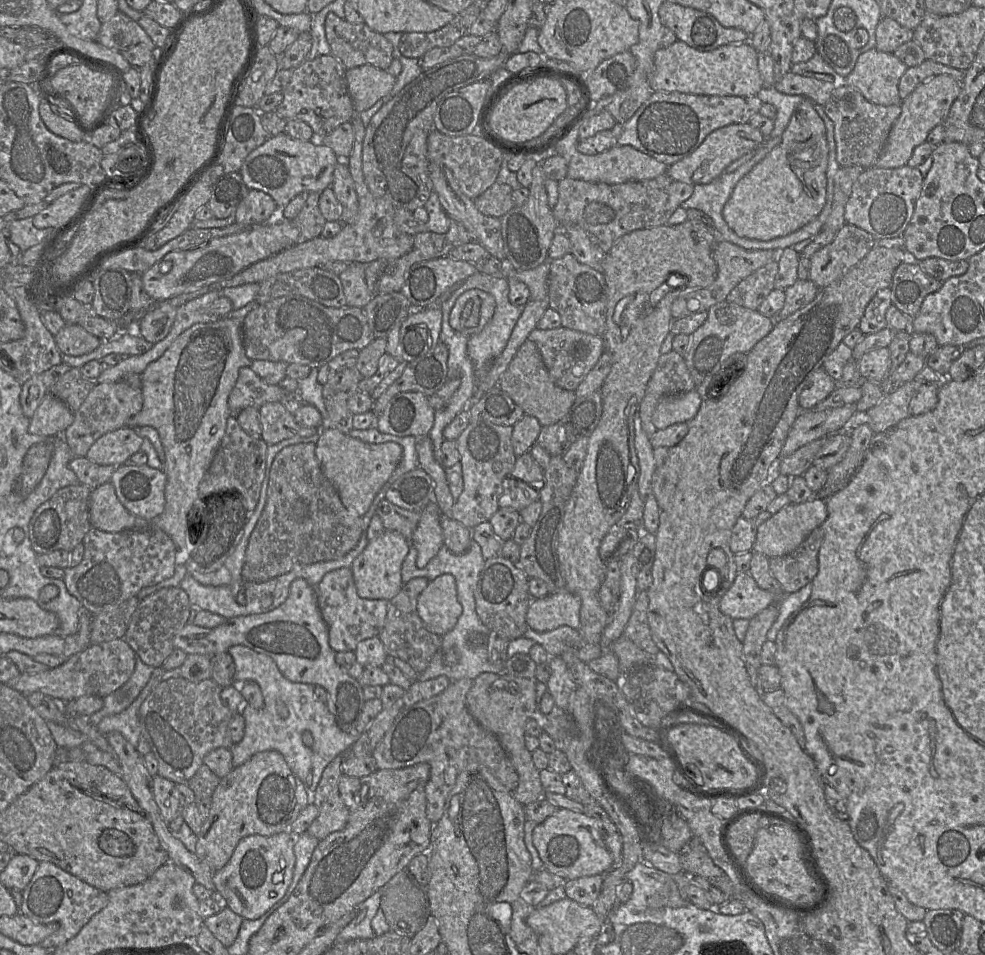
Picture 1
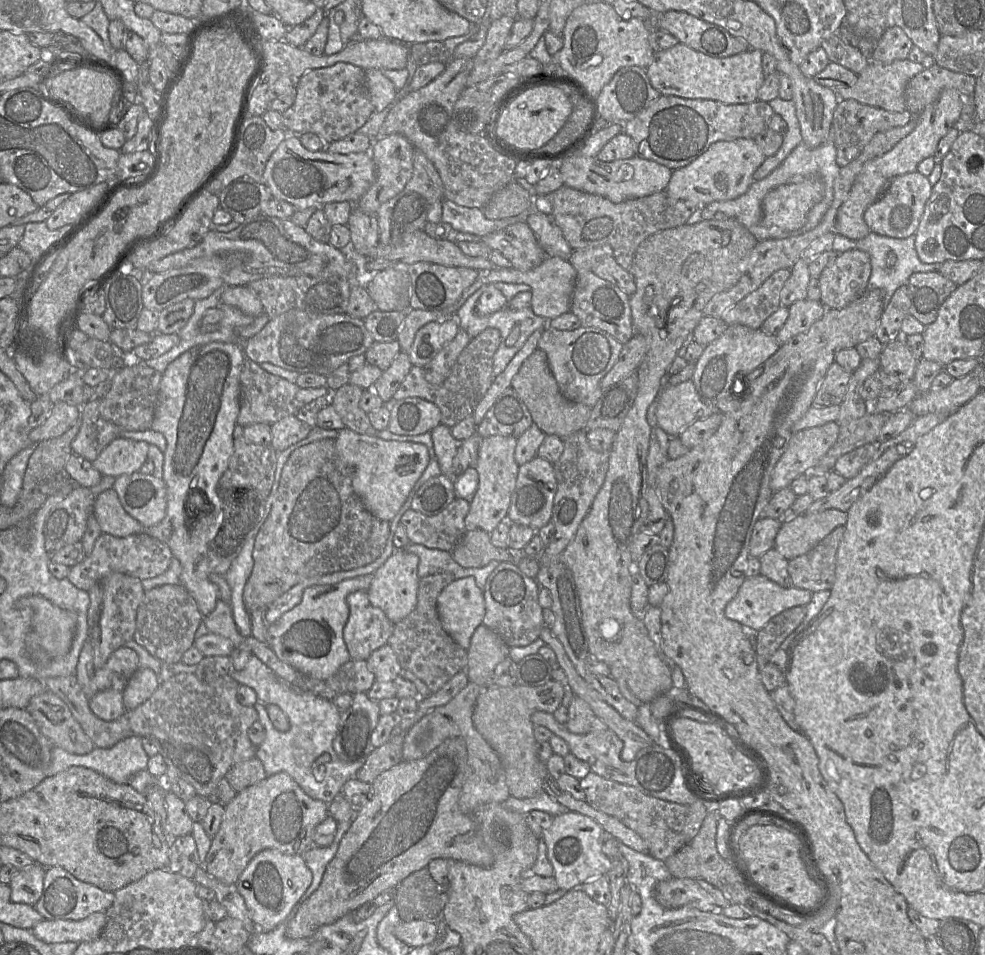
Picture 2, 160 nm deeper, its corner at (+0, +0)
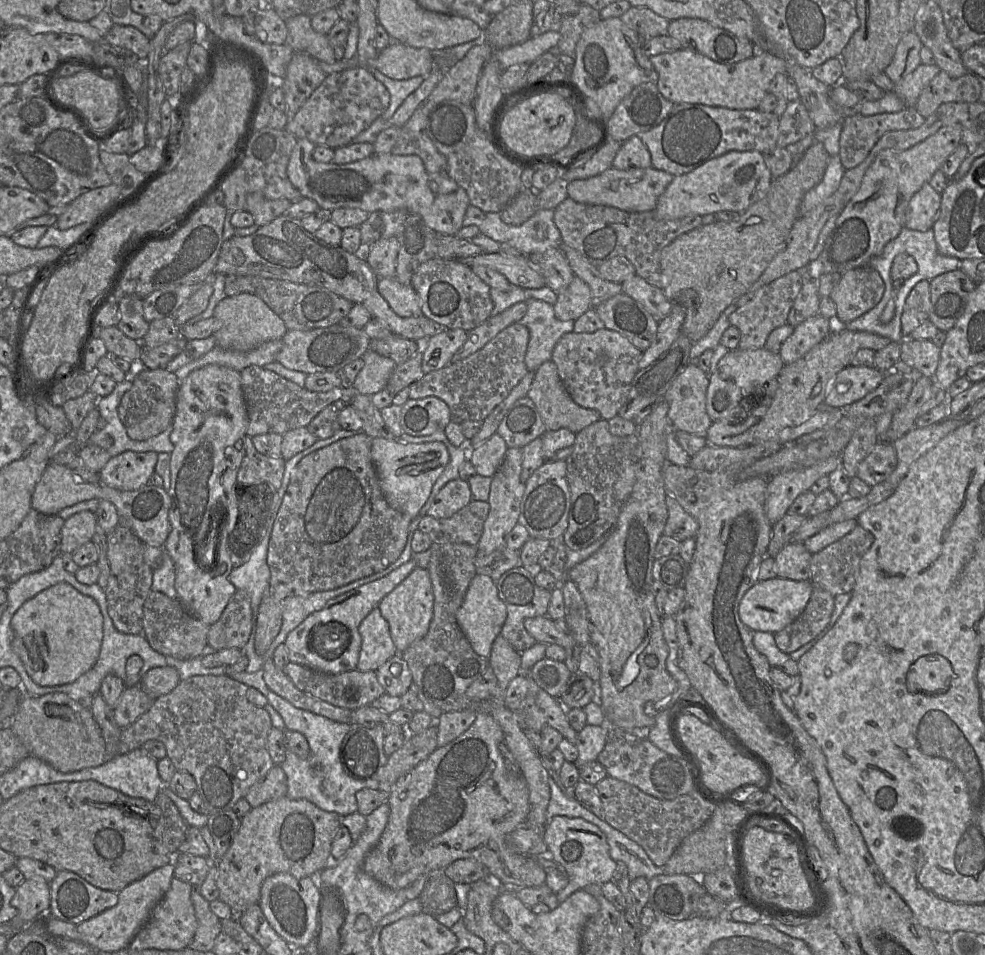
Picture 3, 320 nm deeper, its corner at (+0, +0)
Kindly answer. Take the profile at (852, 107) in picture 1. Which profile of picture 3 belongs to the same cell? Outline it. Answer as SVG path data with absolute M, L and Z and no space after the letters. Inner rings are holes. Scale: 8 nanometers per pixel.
M907 107L895 113L871 116L847 113L841 122L842 129L839 138L839 158L843 168L848 170L861 164L884 134L896 130L916 129L925 122L925 119L914 107Z

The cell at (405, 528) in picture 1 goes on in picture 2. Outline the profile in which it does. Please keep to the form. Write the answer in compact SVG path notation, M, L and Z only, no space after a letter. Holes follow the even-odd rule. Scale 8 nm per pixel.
M456 497L443 511L434 516L408 509L401 516L400 523L411 544L451 552L467 531L465 517L469 509L468 500Z

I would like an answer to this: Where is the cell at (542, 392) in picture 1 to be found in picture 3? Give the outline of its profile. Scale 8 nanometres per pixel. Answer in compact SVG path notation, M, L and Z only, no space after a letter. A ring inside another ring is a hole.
M552 360L545 361L536 369L527 397L535 404L548 431L566 428L577 434L602 419L596 410L583 408L571 399L558 376L556 365Z

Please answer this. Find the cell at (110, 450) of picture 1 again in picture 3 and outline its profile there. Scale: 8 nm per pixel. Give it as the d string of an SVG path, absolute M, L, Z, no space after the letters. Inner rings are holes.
M125 451L109 459L99 472L100 481L121 491L137 490L149 483L158 453Z

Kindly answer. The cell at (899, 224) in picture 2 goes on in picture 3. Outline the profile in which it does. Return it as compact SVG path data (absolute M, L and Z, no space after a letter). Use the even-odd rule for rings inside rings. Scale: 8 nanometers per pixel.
M929 183L923 184L909 201L904 227L925 232L932 229L938 218L941 206L941 193Z

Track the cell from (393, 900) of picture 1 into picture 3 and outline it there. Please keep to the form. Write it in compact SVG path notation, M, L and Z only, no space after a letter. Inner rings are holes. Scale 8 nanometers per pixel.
M443 872L431 873L424 889L418 897L422 913L436 917L445 914L458 906L454 889L455 883Z

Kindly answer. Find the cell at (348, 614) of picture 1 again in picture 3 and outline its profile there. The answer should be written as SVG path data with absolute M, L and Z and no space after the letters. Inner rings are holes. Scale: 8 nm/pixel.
M374 608L359 626L361 649L357 668L359 671L376 671L391 657L397 655L390 635L389 624L378 608Z

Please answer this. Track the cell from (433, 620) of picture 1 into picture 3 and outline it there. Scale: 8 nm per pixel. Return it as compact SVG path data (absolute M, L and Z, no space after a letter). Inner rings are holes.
M476 574L471 580L464 601L456 613L457 623L476 654L486 659L489 658L492 644L495 638L500 635L506 618L507 609L499 598L494 580L487 575Z

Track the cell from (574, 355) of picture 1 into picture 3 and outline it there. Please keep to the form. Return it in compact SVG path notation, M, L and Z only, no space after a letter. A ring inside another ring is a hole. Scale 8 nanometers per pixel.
M606 328L593 333L565 333L552 351L558 376L571 399L579 406L599 412L603 420L617 416L622 406L629 400L631 382L640 370L638 363L642 352L618 332Z

